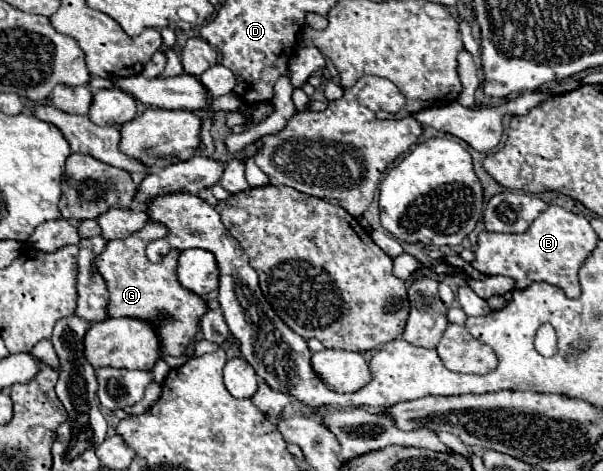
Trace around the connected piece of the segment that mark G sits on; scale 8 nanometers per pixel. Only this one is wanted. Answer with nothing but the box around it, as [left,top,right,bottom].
[95,222,207,356]

